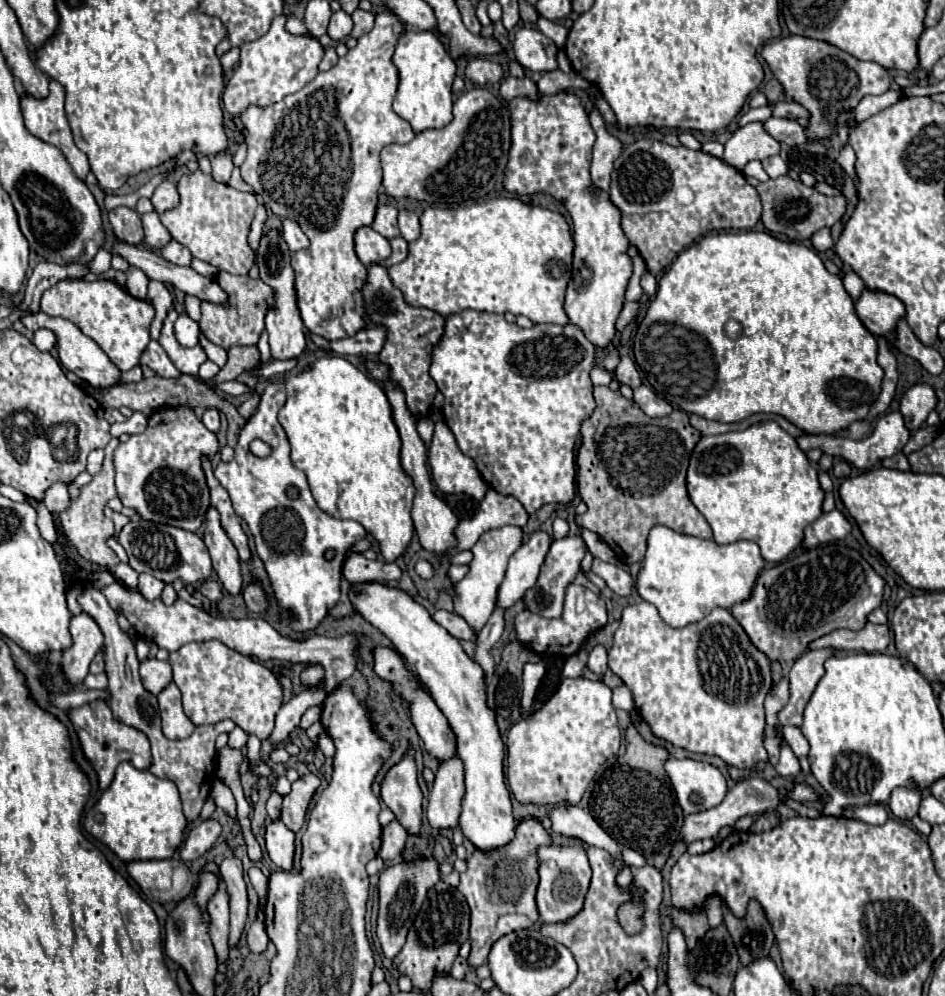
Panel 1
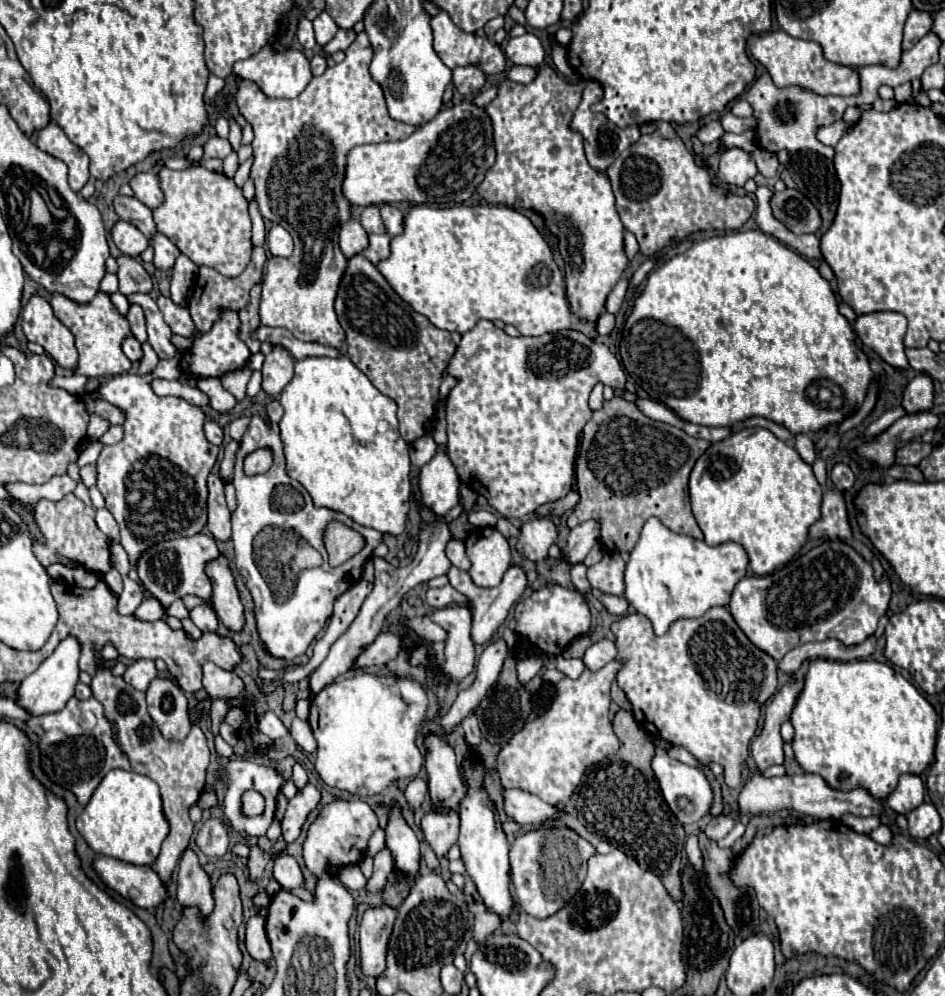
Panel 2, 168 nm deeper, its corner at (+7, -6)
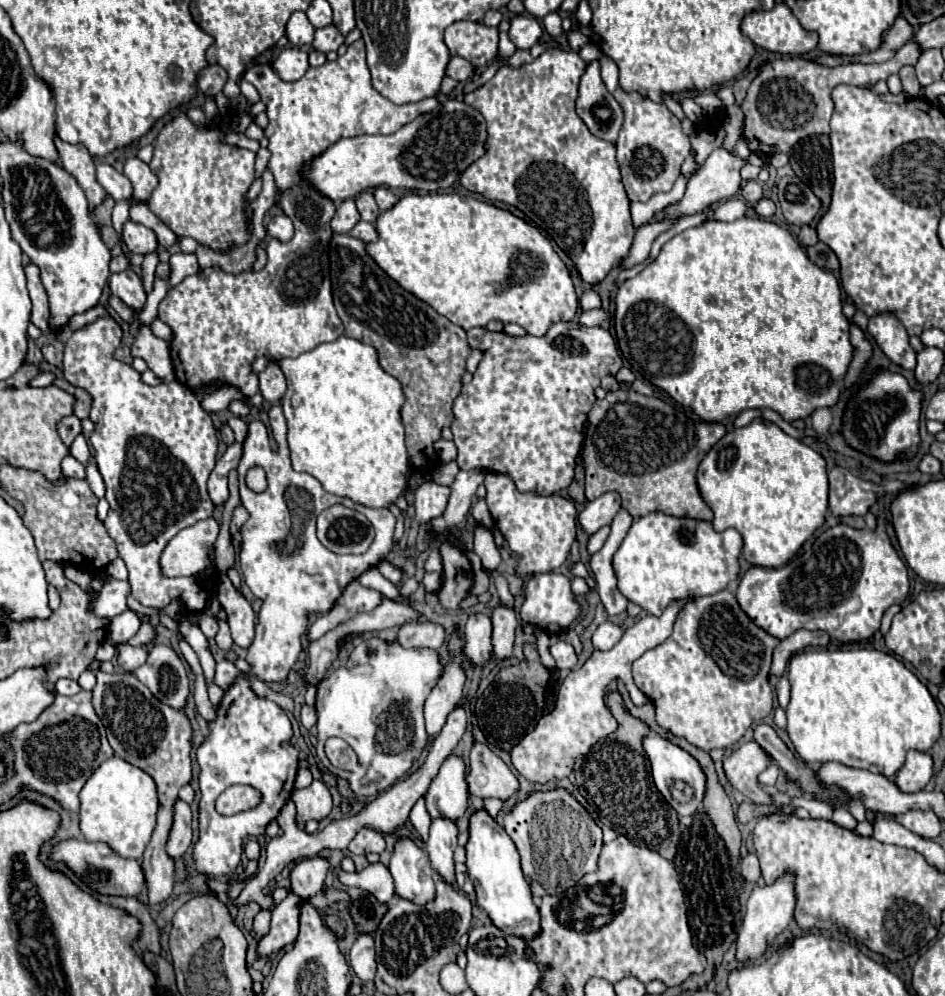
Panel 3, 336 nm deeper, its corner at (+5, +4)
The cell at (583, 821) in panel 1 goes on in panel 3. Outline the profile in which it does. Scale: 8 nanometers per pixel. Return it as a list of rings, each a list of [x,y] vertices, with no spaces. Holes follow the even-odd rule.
[[[474,743],[472,747],[466,783],[468,793],[474,797],[496,797],[504,801],[518,791],[518,779],[510,767],[482,743]]]

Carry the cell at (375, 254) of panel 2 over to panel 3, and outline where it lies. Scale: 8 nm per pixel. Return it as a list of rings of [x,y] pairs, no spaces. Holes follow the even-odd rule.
[[[358,221],[348,235],[356,237],[356,239],[360,239],[360,241],[364,241],[364,243],[370,243],[370,241],[376,241],[376,239],[378,239],[376,227],[374,227],[372,223],[366,223],[366,221]]]

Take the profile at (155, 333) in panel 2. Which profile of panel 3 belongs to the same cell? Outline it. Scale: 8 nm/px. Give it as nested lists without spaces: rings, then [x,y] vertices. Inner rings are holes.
[[[126,269],[126,271],[120,271],[120,273],[112,273],[110,275],[110,291],[120,297],[128,307],[140,311],[144,301],[146,301],[146,293],[142,289],[142,281],[140,277],[132,271],[132,269]]]

